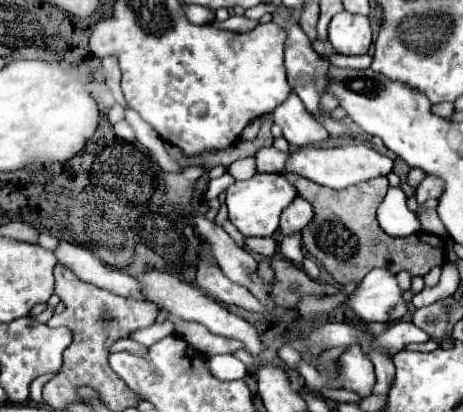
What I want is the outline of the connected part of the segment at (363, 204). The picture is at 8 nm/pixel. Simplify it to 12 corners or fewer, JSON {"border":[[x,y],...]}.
{"border":[[386,177],[332,191],[286,179],[314,207],[306,251],[336,283],[374,267],[426,275],[442,239],[382,231]]}

